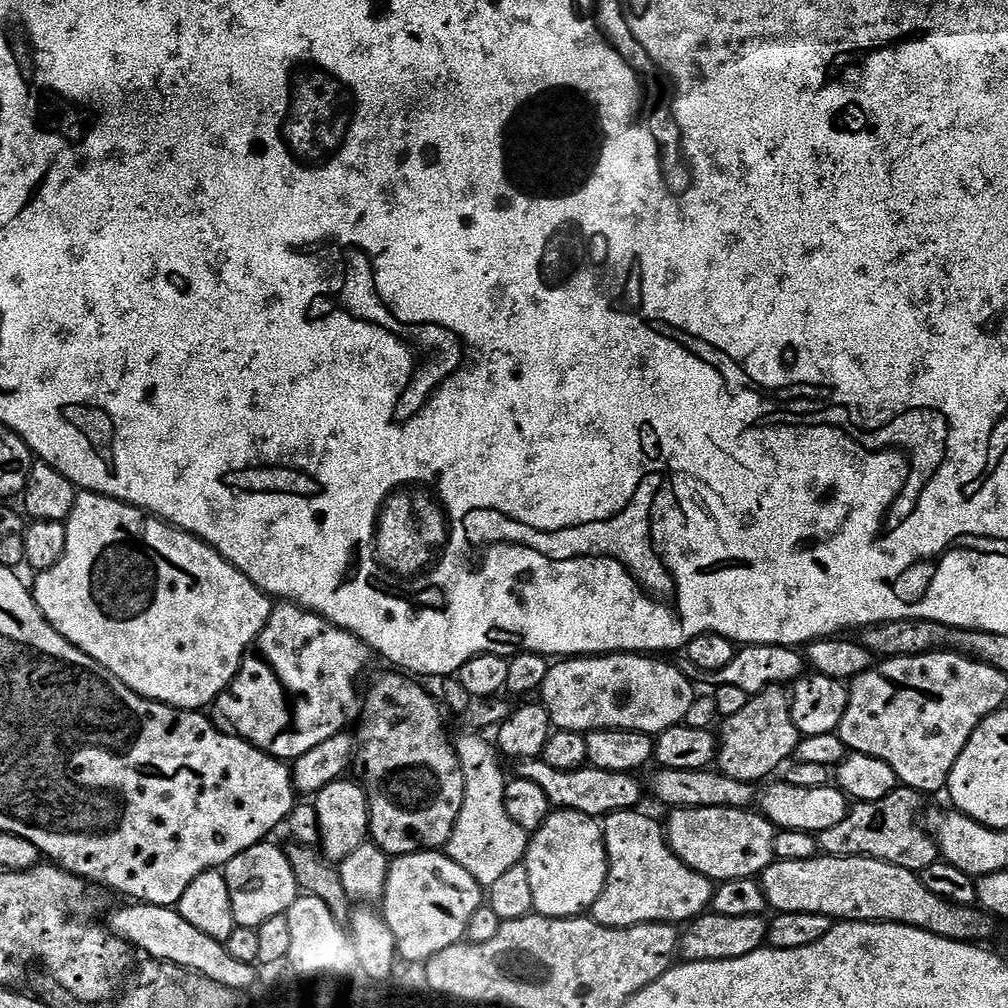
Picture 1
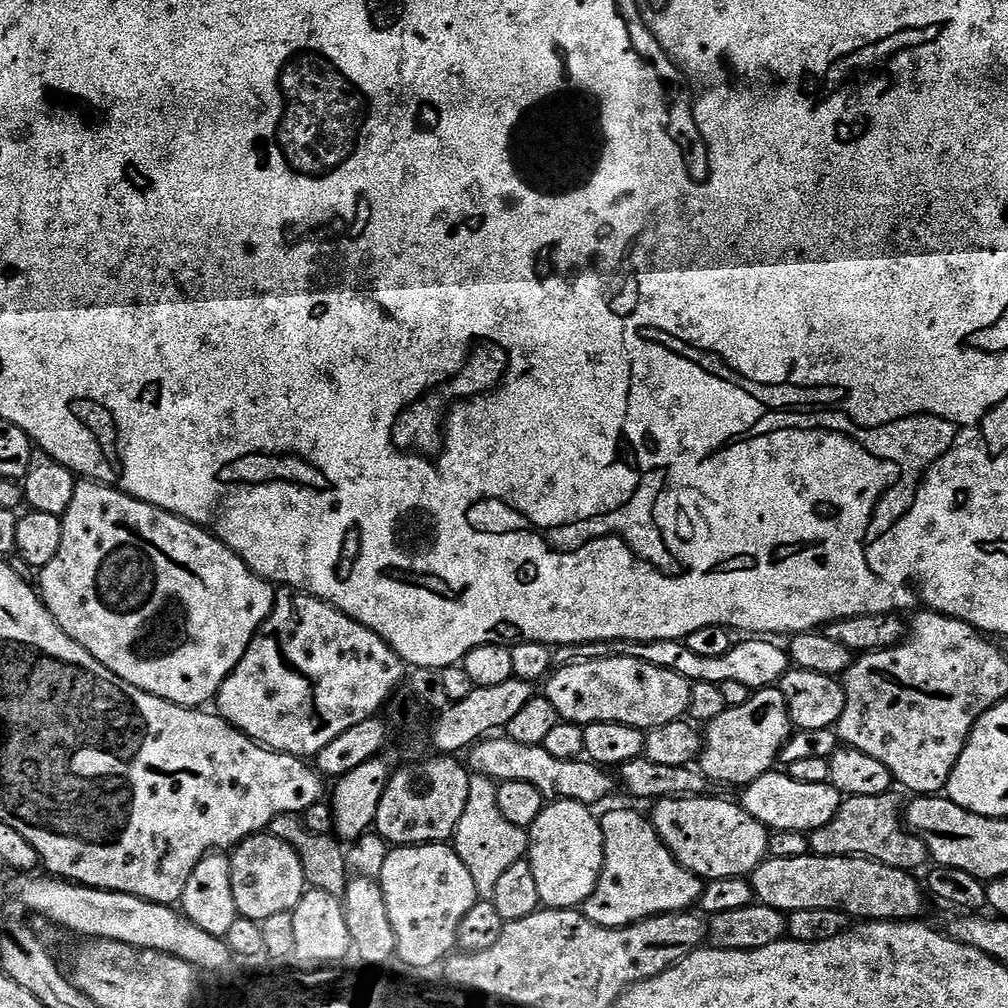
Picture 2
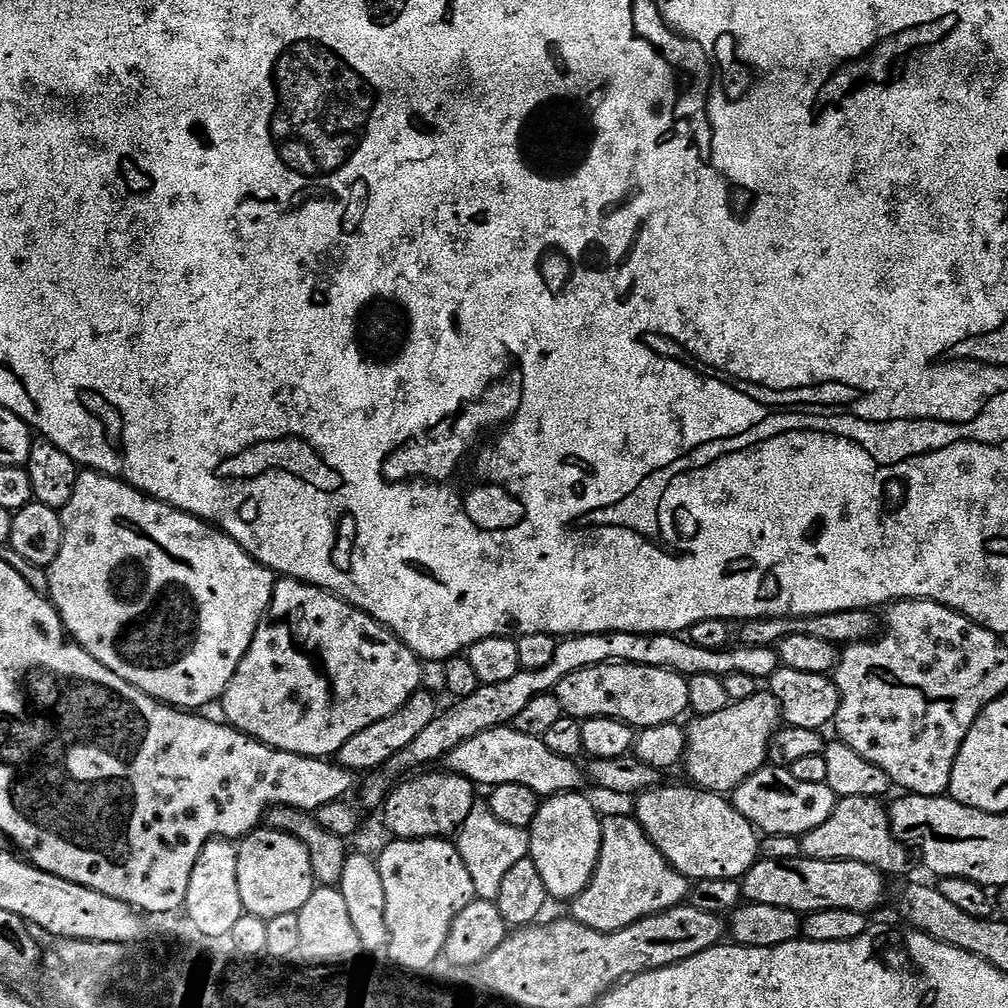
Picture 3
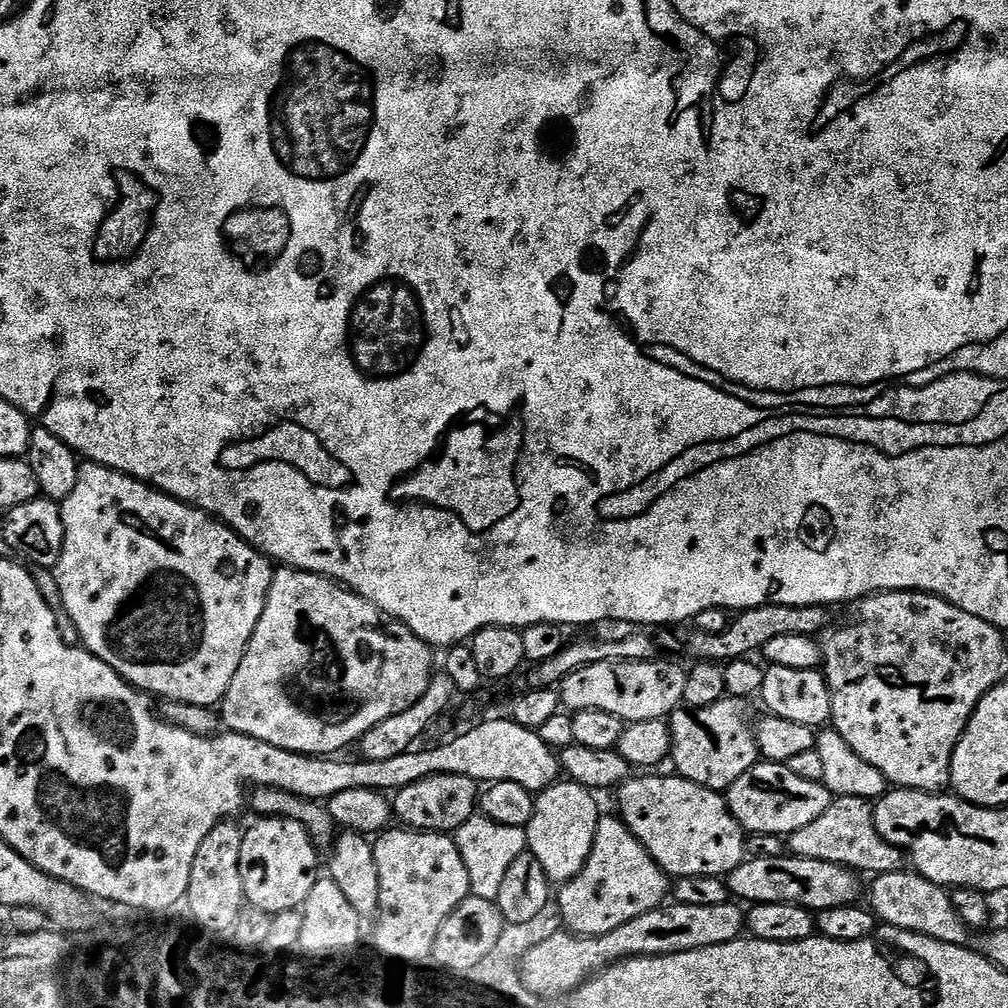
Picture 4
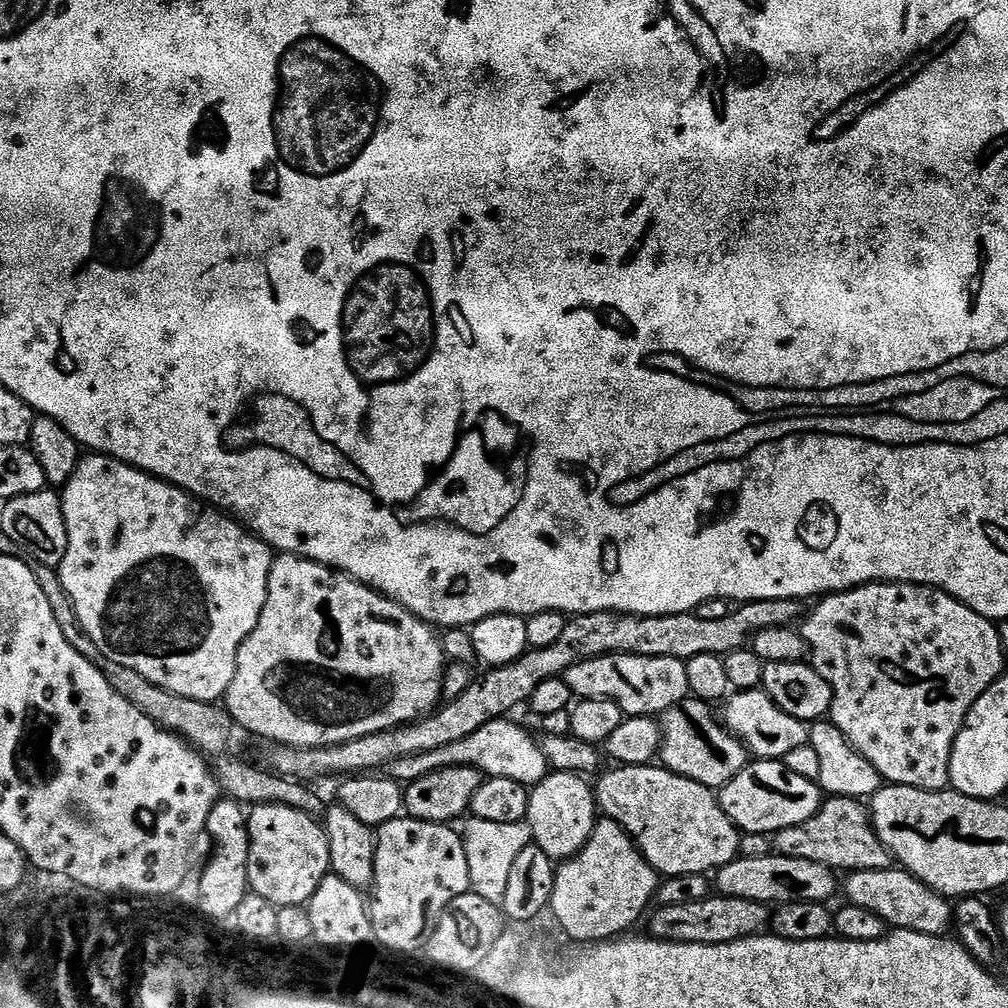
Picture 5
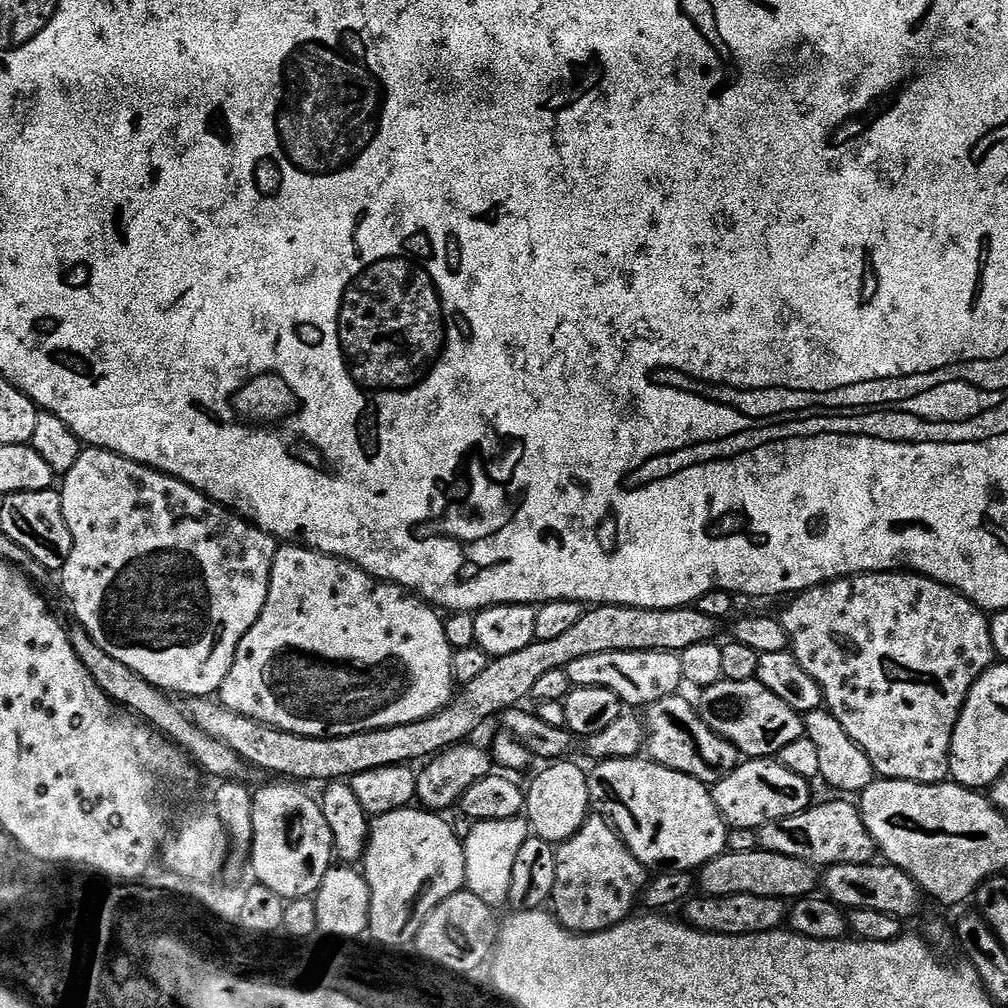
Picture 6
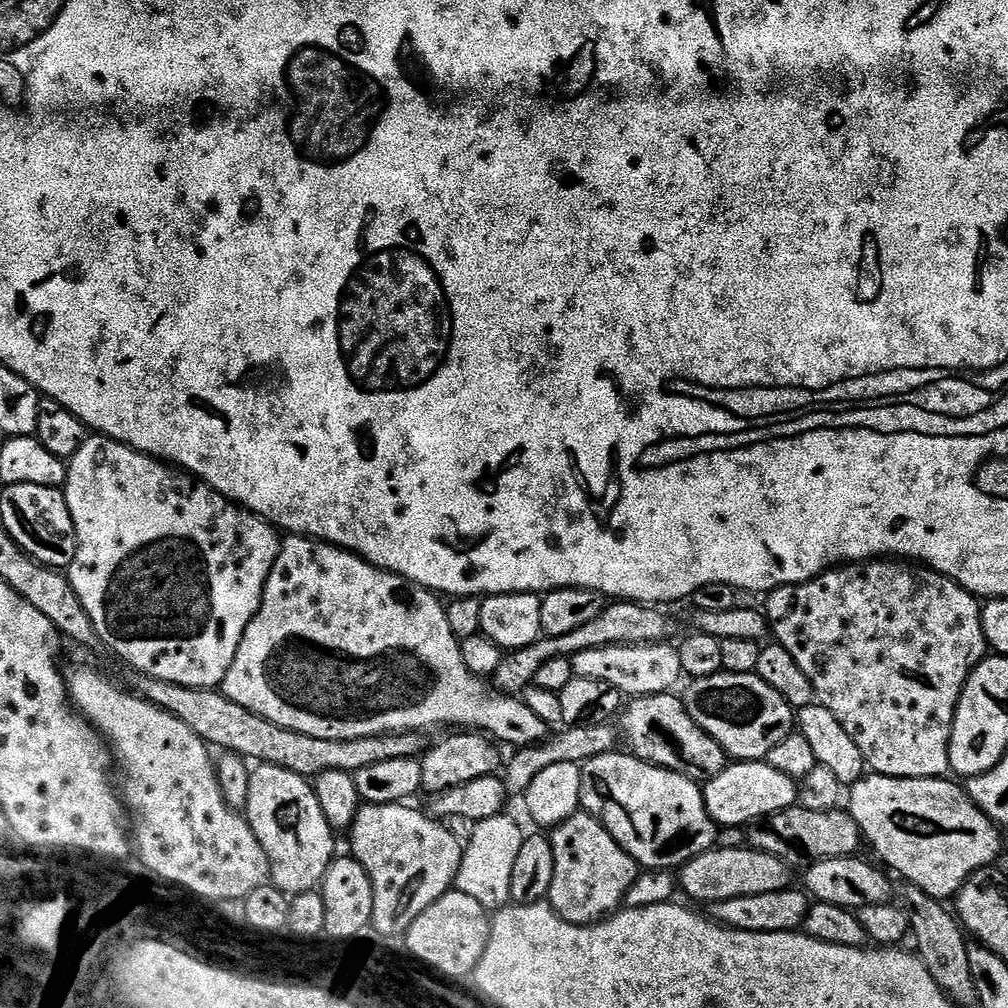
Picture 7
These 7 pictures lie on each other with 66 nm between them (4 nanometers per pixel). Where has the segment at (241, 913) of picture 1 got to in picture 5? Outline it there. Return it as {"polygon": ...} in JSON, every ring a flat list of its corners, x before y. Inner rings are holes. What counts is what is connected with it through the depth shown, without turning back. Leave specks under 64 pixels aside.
{"polygon":[[257,804,247,813,247,818,250,834,249,889,266,898,277,908,307,905,324,877,330,872,330,846,323,823,308,812,294,810,290,806,281,804]]}

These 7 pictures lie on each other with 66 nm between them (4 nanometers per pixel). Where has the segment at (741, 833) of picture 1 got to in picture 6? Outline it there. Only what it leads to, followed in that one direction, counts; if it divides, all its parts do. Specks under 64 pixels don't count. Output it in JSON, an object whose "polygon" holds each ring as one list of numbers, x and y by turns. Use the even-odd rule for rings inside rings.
{"polygon":[[647,758,602,760,593,768,596,769,588,772,591,811,611,824,612,829,620,835,634,858,638,858,638,862,645,869,692,872,724,855,728,846,730,825,718,810,709,785,703,784,698,778,690,778,690,774,670,770]]}

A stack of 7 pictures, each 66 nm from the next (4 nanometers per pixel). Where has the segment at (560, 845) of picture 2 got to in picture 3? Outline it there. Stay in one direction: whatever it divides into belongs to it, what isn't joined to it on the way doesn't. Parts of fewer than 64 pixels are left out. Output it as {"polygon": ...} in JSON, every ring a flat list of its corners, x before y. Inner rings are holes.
{"polygon":[[564,792,561,796,549,796,541,803,538,814,534,818,528,841,530,858,538,866,538,875,546,886,549,897,553,901,571,902,582,892,596,869,596,863,602,850,602,816,596,813,596,808,580,792]]}

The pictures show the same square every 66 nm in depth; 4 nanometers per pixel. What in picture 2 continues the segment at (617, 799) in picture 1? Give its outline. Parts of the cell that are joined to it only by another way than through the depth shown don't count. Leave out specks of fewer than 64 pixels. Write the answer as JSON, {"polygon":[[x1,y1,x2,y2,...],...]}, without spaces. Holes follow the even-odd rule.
{"polygon":[[485,738,472,745,467,753,467,767,475,775,487,776,493,782,530,782,530,786,535,786,548,802,573,800,579,804,597,806,596,804,602,803,612,792,613,773,601,768,599,764,593,764,587,758,554,759,539,744,526,746,507,738,496,739,500,738]]}

